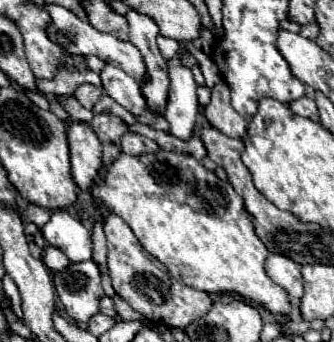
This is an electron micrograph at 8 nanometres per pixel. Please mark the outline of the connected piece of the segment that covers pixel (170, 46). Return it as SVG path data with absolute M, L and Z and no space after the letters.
M159 35L159 37L157 37L157 45L159 45L159 49L161 49L161 53L163 53L163 57L165 57L165 59L173 57L173 53L177 53L177 49L181 47L175 39L165 39L163 35Z

